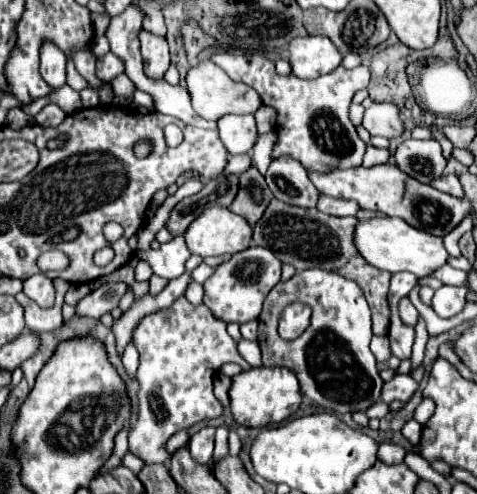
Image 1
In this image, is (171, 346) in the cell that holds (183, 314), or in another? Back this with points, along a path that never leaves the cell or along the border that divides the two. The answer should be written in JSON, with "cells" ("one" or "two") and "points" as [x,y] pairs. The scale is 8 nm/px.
{"cells":"one","points":[[176,333]]}

